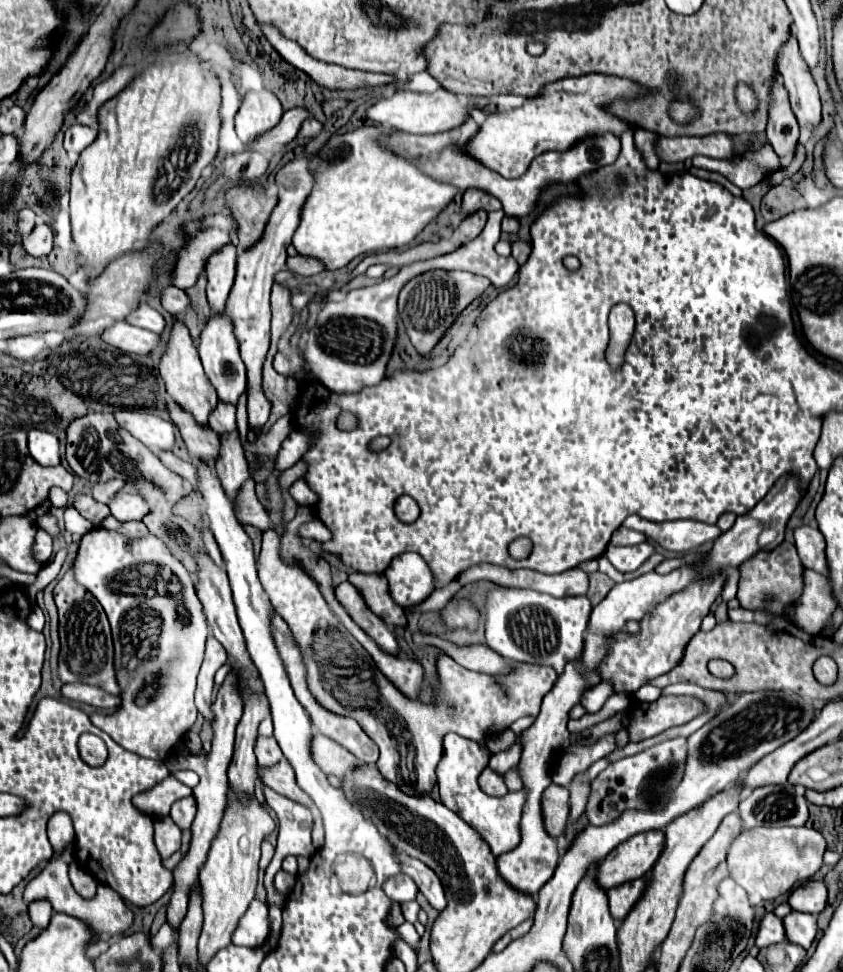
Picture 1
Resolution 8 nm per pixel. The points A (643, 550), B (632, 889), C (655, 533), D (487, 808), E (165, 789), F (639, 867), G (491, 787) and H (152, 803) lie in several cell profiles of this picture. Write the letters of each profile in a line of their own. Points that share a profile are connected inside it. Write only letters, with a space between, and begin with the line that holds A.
A
B
C
D
E H
F
G

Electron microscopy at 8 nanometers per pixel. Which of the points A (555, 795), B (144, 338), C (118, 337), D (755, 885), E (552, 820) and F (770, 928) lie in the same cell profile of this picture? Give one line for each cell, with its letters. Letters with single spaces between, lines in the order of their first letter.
A E
B C
D
F

